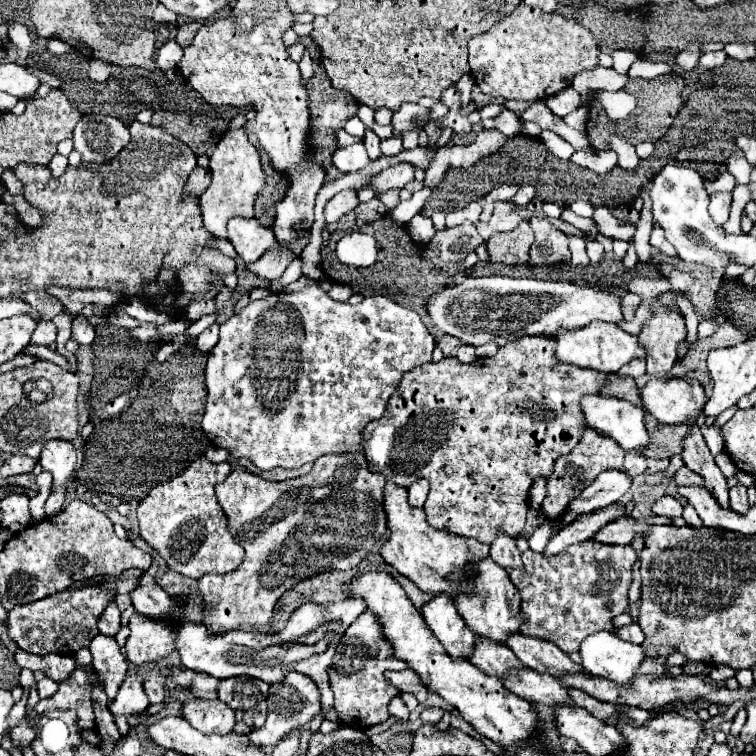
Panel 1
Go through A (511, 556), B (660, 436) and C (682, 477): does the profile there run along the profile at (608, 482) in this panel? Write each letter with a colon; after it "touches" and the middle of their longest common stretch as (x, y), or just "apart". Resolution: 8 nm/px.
A: apart
B: apart
C: apart

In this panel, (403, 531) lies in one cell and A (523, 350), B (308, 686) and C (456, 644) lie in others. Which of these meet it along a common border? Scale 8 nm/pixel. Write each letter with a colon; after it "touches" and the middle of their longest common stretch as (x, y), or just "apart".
A: touches (450, 531)
B: apart
C: touches (444, 593)

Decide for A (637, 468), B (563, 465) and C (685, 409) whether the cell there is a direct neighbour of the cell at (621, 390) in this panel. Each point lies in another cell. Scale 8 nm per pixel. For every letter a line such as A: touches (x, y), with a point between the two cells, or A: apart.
A: apart
B: apart
C: touches (641, 398)

